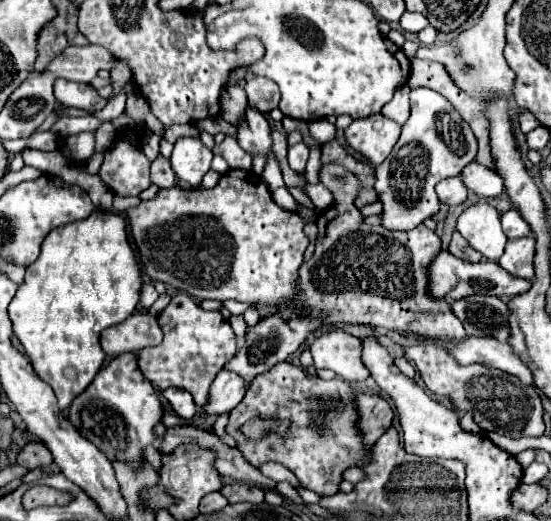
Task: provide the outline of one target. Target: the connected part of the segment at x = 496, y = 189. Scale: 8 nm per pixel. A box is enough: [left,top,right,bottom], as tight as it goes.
[461,162,503,198]

